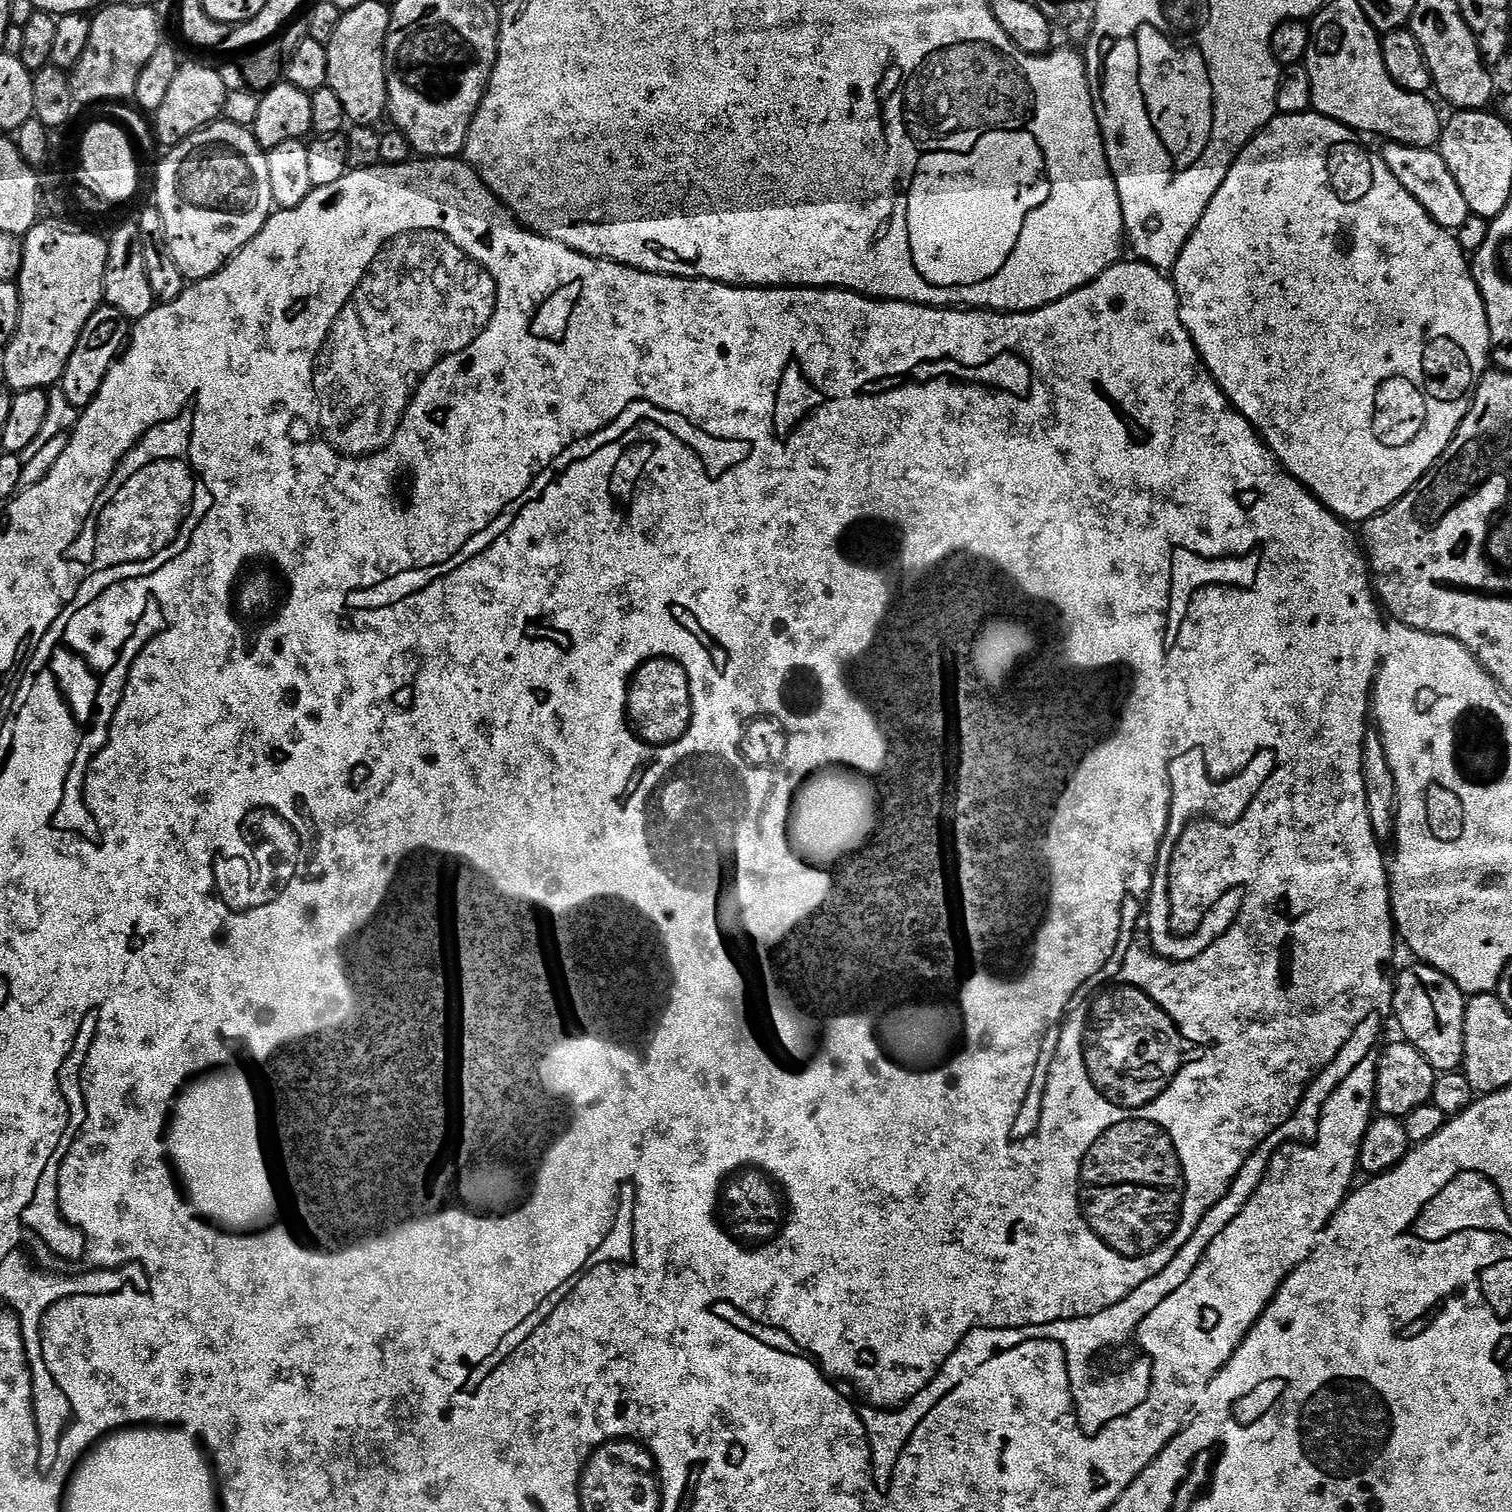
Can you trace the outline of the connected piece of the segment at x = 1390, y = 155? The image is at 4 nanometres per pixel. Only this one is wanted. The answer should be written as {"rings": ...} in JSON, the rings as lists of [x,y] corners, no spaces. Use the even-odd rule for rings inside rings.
{"rings":[[[1385,143],[1382,148],[1382,155],[1386,166],[1390,166],[1390,172],[1415,200],[1438,222],[1438,226],[1449,230],[1456,230],[1470,220],[1468,203],[1465,195],[1462,194],[1462,186],[1450,174],[1450,166],[1446,166],[1444,156],[1436,148],[1411,148],[1405,144]]]}

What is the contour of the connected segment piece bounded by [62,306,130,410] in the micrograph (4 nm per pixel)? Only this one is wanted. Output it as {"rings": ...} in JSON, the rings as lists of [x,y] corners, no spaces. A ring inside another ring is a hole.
{"rings":[[[107,306],[97,308],[90,318],[90,322],[86,322],[86,326],[70,354],[62,377],[64,396],[76,407],[76,410],[83,410],[94,402],[106,374],[123,353],[129,339],[130,321],[113,308]]]}

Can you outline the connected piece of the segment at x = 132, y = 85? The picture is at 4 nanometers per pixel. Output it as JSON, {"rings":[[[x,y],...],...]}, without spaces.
{"rings":[[[124,2],[112,4],[109,8],[101,7],[91,17],[86,54],[82,54],[82,62],[78,62],[78,66],[70,72],[73,98],[77,105],[96,104],[99,100],[120,100],[135,93],[136,83],[146,62],[154,58],[154,50],[158,50],[162,42],[158,13],[156,8],[143,8]]]}

